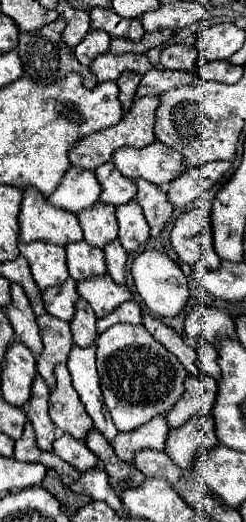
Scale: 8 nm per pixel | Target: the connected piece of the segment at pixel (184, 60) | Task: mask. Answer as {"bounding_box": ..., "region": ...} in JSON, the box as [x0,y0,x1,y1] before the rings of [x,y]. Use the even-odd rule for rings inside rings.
{"bounding_box":[160,44,198,70],"region":[[[184,44],[166,46],[160,54],[160,64],[168,70],[194,70],[198,60],[198,50]]]}

